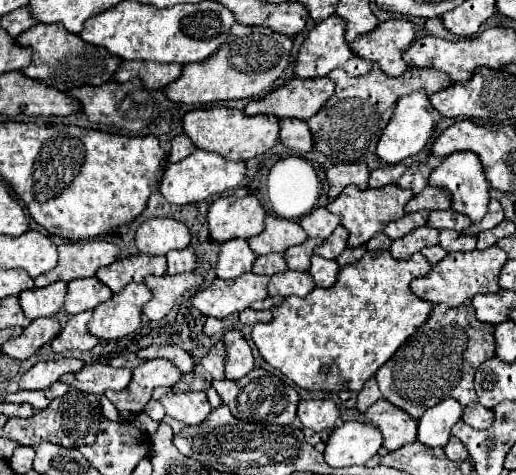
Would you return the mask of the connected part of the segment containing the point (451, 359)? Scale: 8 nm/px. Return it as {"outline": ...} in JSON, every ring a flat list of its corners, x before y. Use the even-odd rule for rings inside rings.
{"outline":[[433,305,427,321,393,353,393,357,377,371,377,381,383,399,391,401,413,419,419,419,425,409,441,399,453,397,463,409,463,421,475,429,491,425,491,409,483,409,473,389,477,367,495,355,493,325,481,323,471,305,447,307]]}

